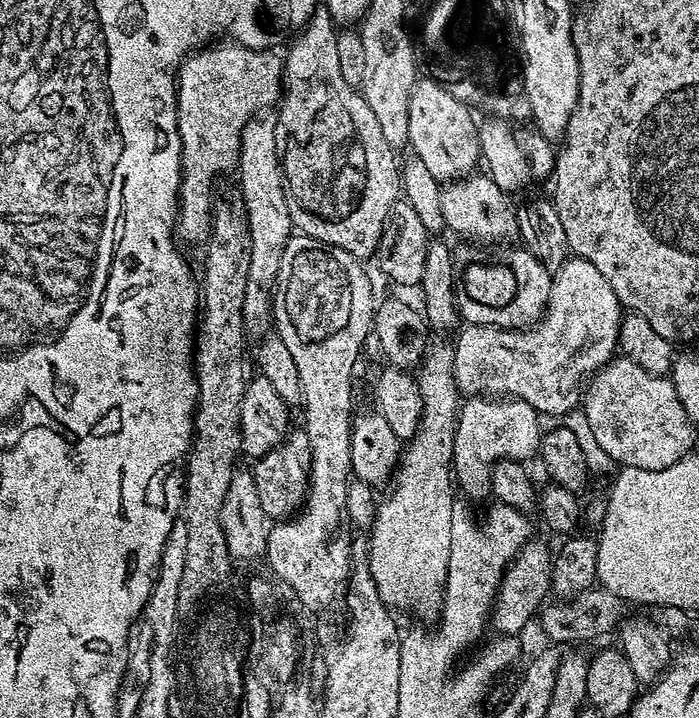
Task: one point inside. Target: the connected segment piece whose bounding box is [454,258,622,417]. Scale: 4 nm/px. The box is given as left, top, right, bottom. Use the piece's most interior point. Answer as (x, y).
(548, 364)

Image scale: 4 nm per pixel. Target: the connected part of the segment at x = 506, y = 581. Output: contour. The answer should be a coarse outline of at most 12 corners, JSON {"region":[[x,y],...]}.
{"region":[[520,547],[492,601],[491,627],[512,638],[552,592],[554,552]]}

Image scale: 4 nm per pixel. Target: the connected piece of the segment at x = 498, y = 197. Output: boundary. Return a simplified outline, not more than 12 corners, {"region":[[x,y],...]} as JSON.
{"region":[[487,174],[441,187],[445,229],[517,239],[509,193]]}

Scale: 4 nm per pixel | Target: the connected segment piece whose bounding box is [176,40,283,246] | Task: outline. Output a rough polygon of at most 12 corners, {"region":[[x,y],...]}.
{"region":[[218,40],[177,68],[177,237],[212,235],[218,172],[283,93],[283,57]]}

